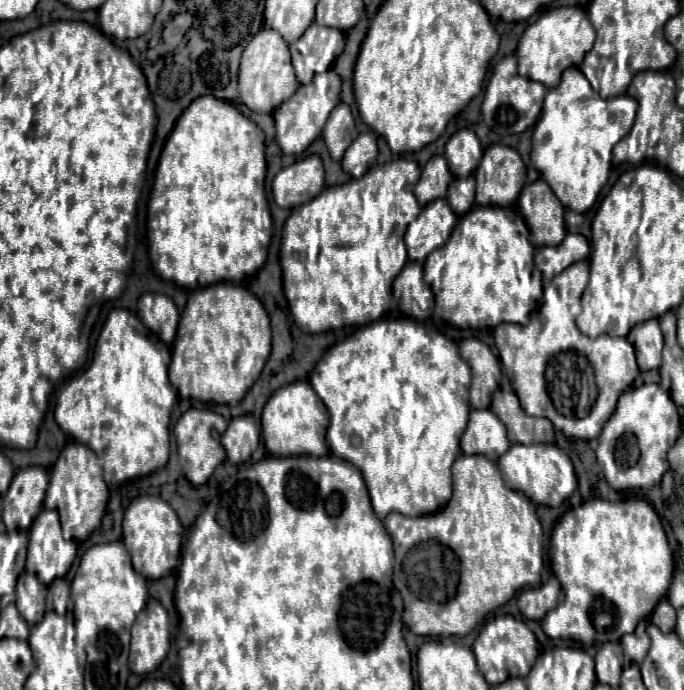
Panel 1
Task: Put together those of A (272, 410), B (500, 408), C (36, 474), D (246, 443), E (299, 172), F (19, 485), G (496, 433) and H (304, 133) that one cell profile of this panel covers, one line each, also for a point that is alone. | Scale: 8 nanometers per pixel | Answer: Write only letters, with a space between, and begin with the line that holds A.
A
B
C F
D
E
G
H

